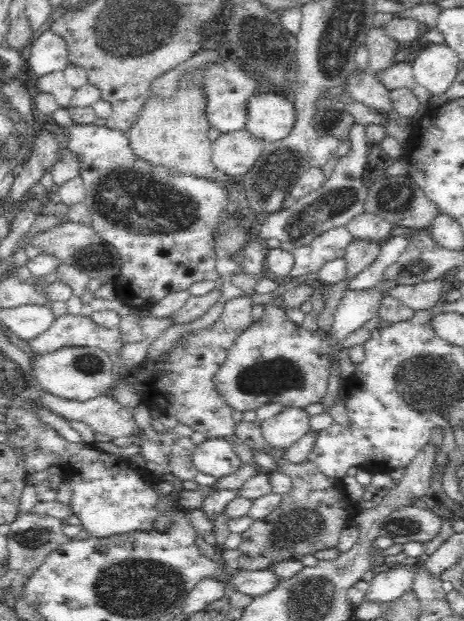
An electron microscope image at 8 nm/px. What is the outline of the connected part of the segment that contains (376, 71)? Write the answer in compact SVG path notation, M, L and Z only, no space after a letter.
M384 27L371 28L365 45L369 52L367 66L376 78L398 62L394 57L401 50L401 45L386 35Z

